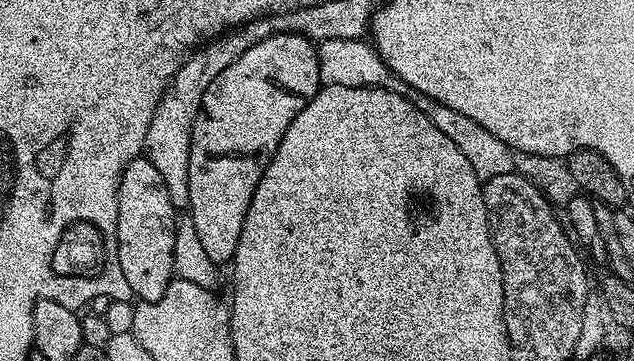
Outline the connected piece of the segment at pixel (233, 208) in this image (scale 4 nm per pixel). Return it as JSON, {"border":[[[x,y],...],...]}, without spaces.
{"border":[[[277,33],[274,37],[263,39],[263,43],[255,43],[255,47],[243,51],[243,55],[239,55],[239,59],[235,59],[235,63],[231,63],[231,67],[227,67],[227,71],[223,71],[223,75],[219,75],[215,79],[215,83],[211,83],[211,87],[207,87],[207,91],[203,95],[201,113],[195,119],[195,127],[191,135],[189,204],[187,206],[187,213],[188,216],[193,218],[195,231],[199,231],[199,239],[203,242],[203,248],[207,250],[207,255],[210,256],[217,266],[224,266],[224,261],[225,264],[232,262],[237,250],[237,244],[239,243],[239,235],[243,231],[243,219],[247,219],[247,207],[251,207],[251,199],[255,195],[255,187],[259,187],[259,179],[263,179],[263,171],[267,167],[267,163],[271,163],[271,159],[275,155],[275,151],[279,147],[279,143],[283,139],[287,127],[291,127],[295,115],[299,115],[299,111],[305,106],[305,102],[310,101],[322,88],[321,76],[319,75],[319,59],[317,58],[317,45],[310,41],[309,38],[302,37],[299,33]]]}

